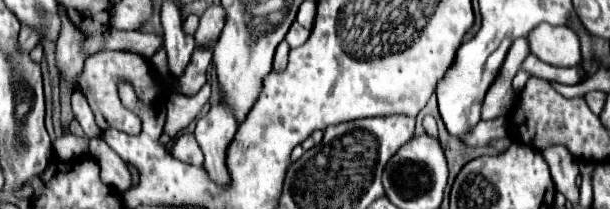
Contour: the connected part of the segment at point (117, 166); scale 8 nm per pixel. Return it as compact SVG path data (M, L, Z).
M101 138L89 140L89 154L97 160L101 170L101 182L109 184L111 188L125 192L131 188L131 174L127 164L105 144Z

